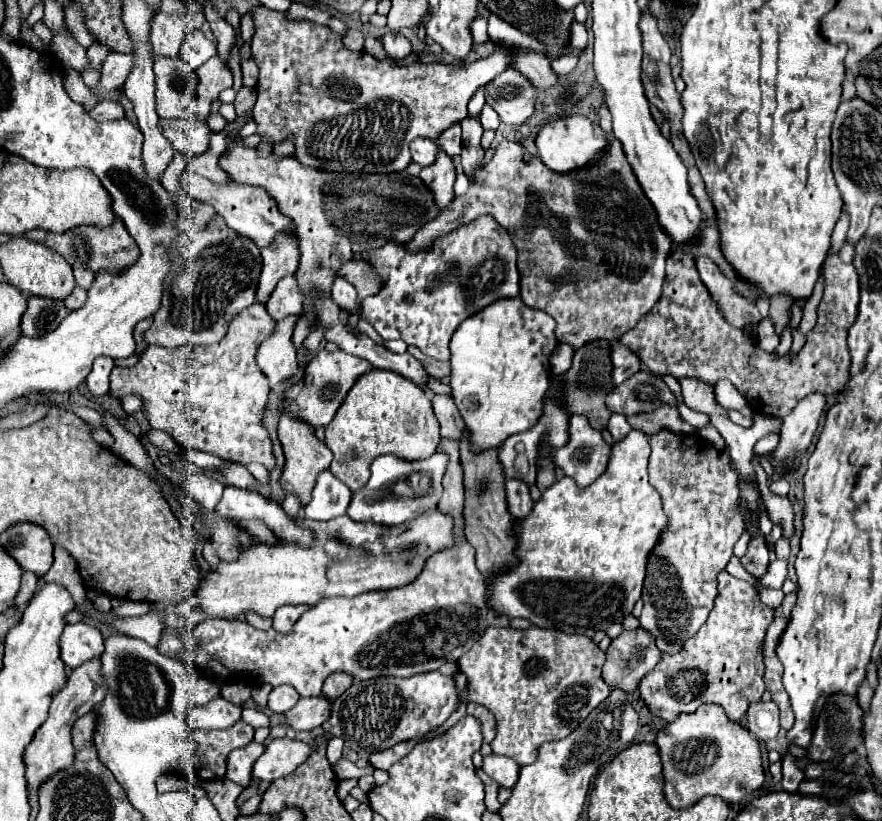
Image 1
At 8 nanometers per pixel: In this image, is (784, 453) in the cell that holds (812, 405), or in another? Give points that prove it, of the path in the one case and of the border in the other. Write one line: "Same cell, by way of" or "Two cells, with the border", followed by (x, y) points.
Same cell, by way of (792, 429)

